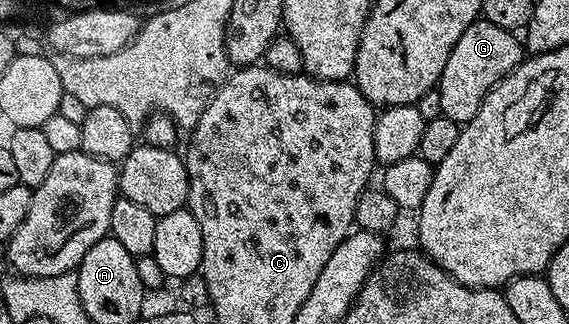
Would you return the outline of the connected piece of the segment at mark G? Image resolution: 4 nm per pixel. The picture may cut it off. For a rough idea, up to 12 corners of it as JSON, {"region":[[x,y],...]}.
{"region":[[479,18],[438,79],[459,126],[524,59],[515,33]]}

